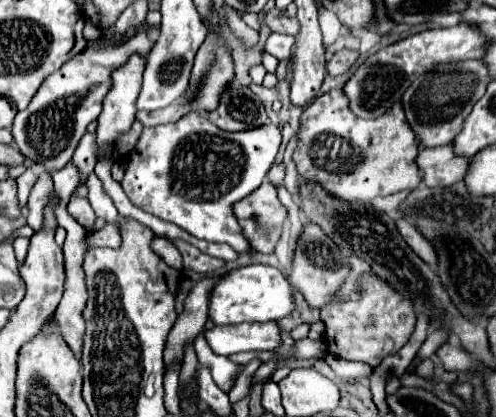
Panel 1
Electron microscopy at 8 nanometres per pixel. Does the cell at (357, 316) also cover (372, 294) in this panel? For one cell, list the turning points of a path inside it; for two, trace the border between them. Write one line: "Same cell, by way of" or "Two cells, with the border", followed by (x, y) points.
Same cell, by way of (368, 305)

